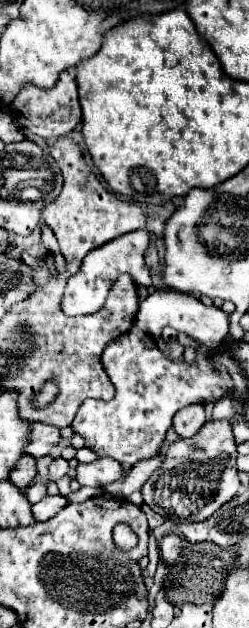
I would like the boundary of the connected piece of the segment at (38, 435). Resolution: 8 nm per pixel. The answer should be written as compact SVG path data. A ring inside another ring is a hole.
M33 423L31 425L31 437L29 437L29 443L25 445L23 453L39 459L39 457L47 455L59 441L61 441L61 437L59 437L57 427L47 427L47 425L41 425L41 423Z

